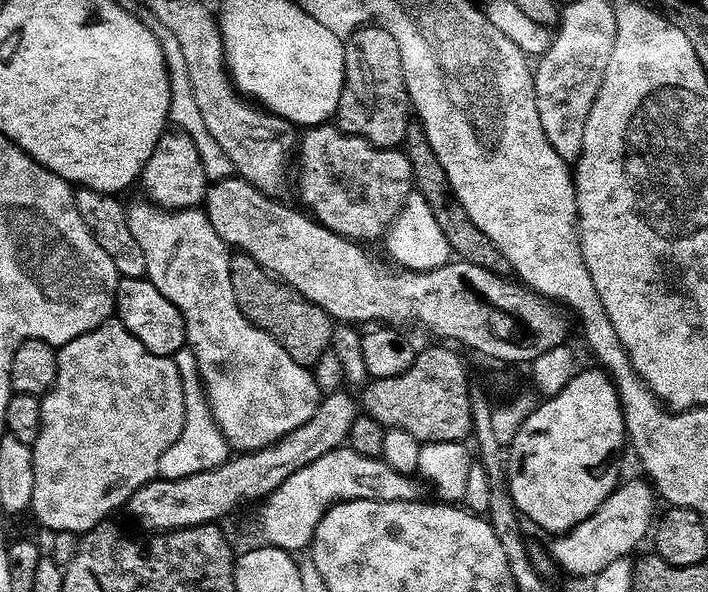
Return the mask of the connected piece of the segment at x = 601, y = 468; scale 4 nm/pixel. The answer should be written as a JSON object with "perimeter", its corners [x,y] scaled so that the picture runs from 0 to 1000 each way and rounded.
{"perimeter":[[[825,625],[815,627],[814,635],[805,645],[805,652],[799,652],[799,659],[794,659],[794,666],[788,666],[787,669],[775,669],[773,674],[767,677],[768,684],[753,688],[751,698],[743,706],[743,713],[736,723],[732,726],[732,733],[723,742],[720,752],[720,769],[715,777],[715,789],[718,794],[718,829],[723,834],[723,845],[729,850],[729,863],[733,867],[736,873],[743,880],[753,878],[754,883],[758,885],[760,890],[764,892],[768,899],[780,899],[778,902],[795,902],[799,899],[808,897],[808,894],[815,892],[818,885],[822,882],[828,882],[838,868],[845,863],[862,840],[864,840],[866,831],[870,829],[873,819],[877,816],[879,806],[876,806],[876,769],[880,767],[881,757],[884,764],[884,752],[888,748],[887,740],[887,721],[884,720],[884,713],[881,711],[881,688],[876,682],[876,667],[873,666],[873,659],[870,657],[870,650],[866,649],[863,635],[859,633],[857,628],[852,625],[840,625],[842,628],[825,628]]]}

